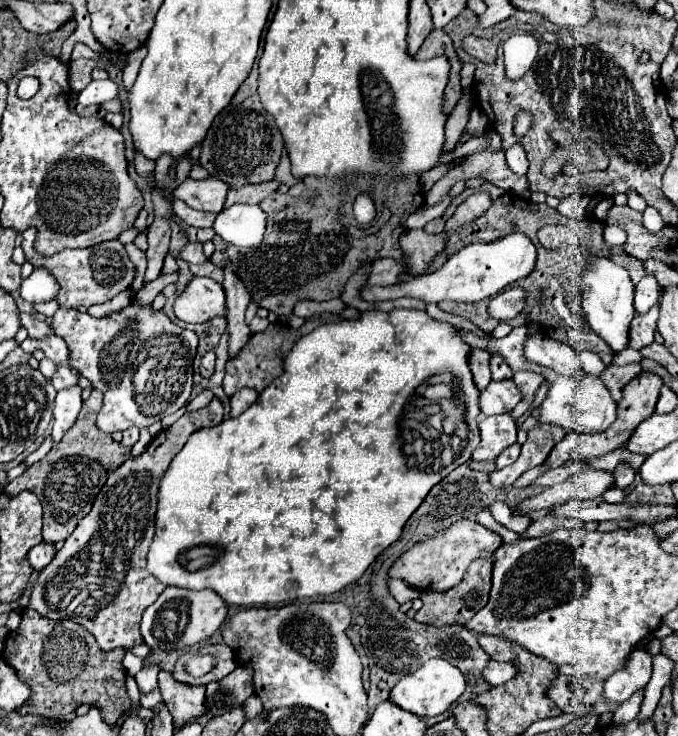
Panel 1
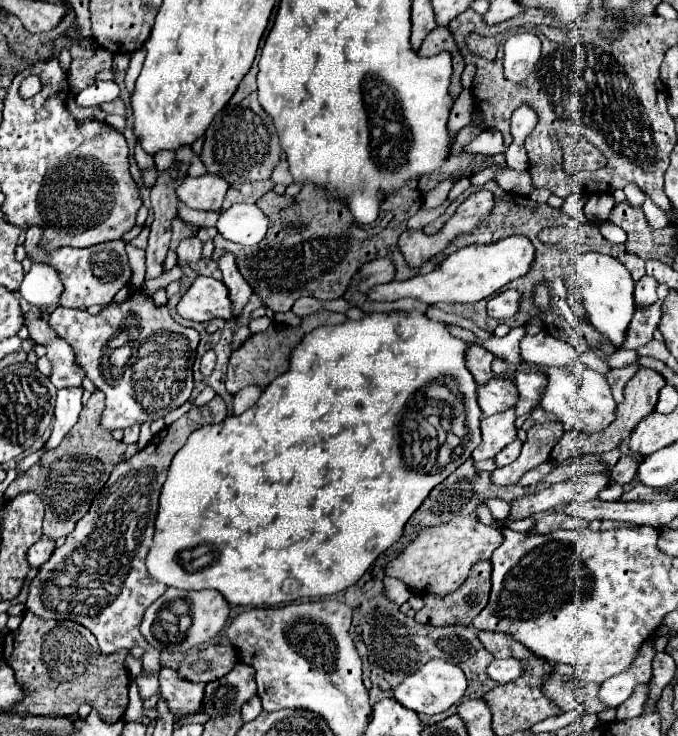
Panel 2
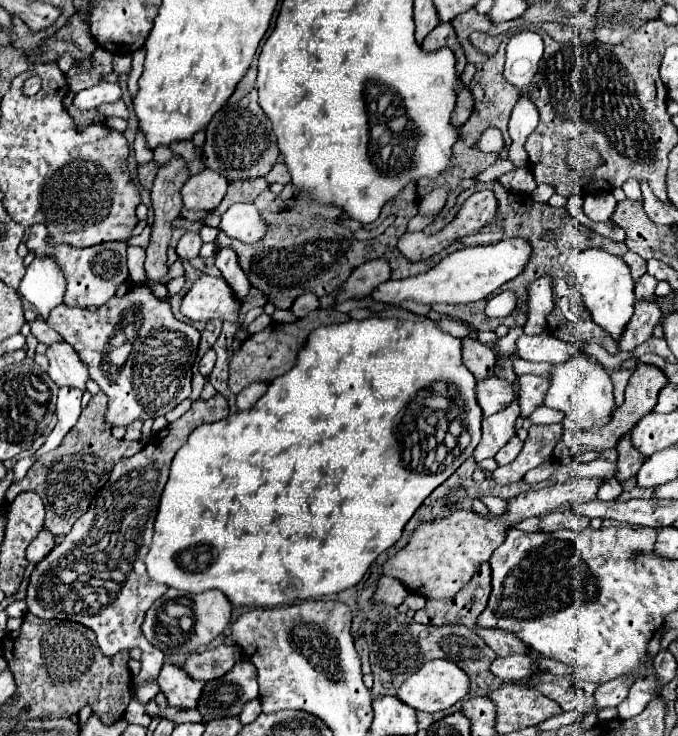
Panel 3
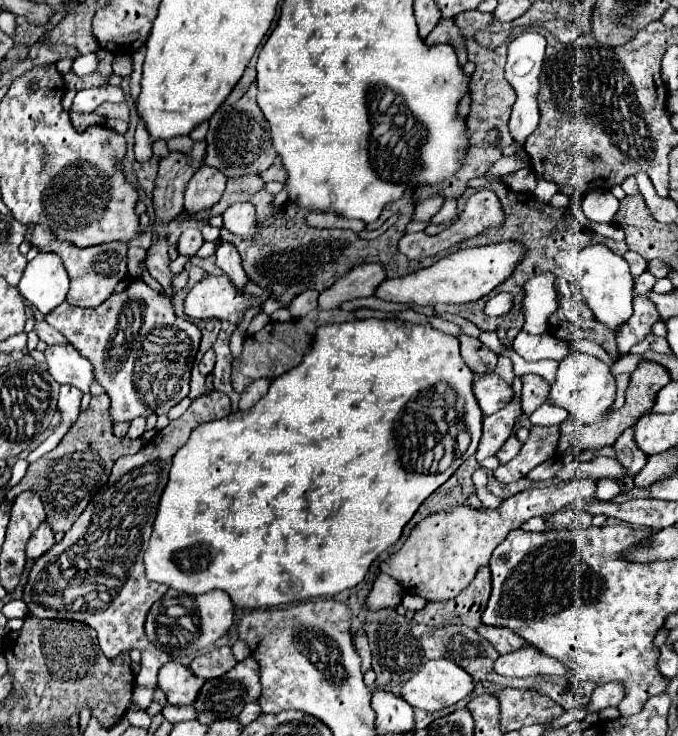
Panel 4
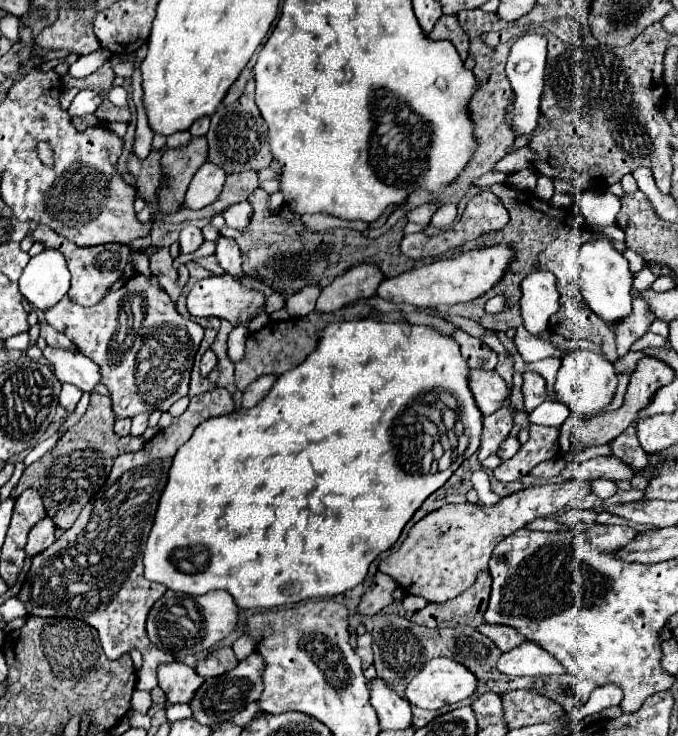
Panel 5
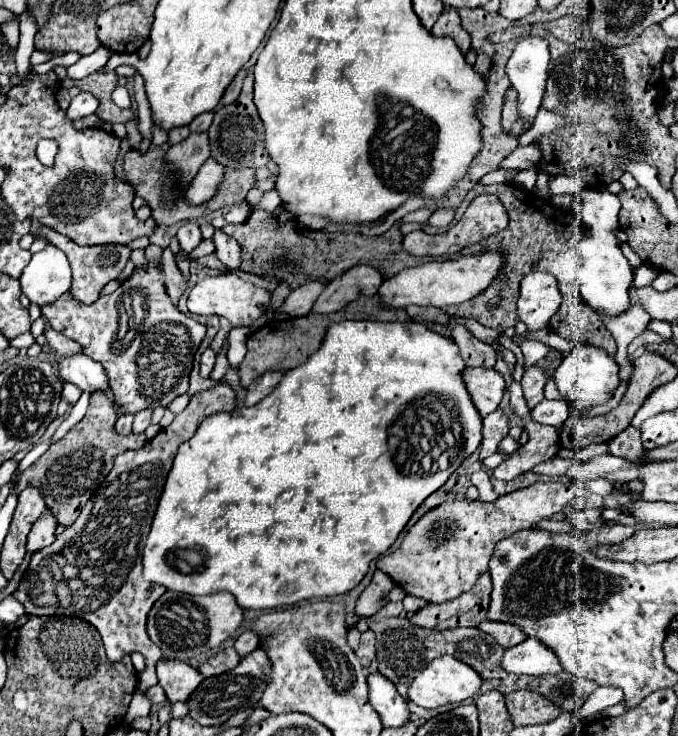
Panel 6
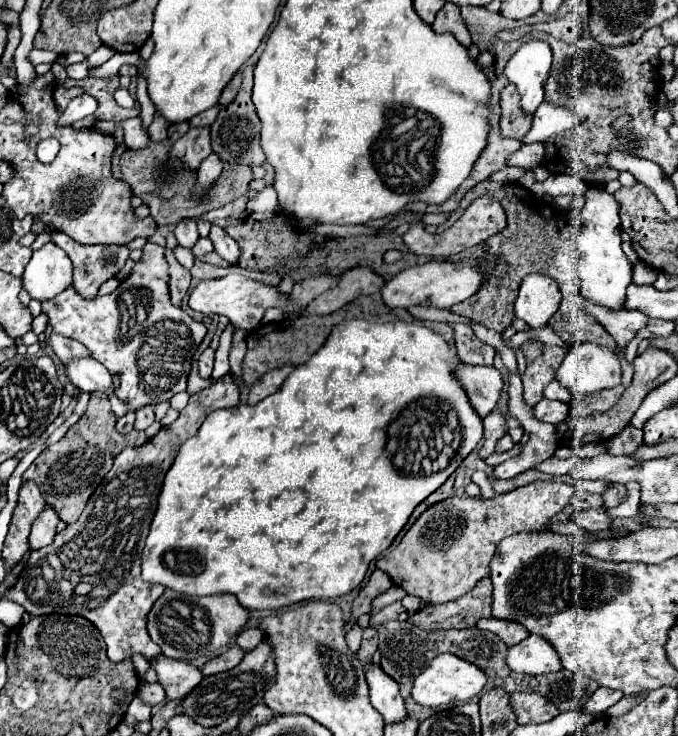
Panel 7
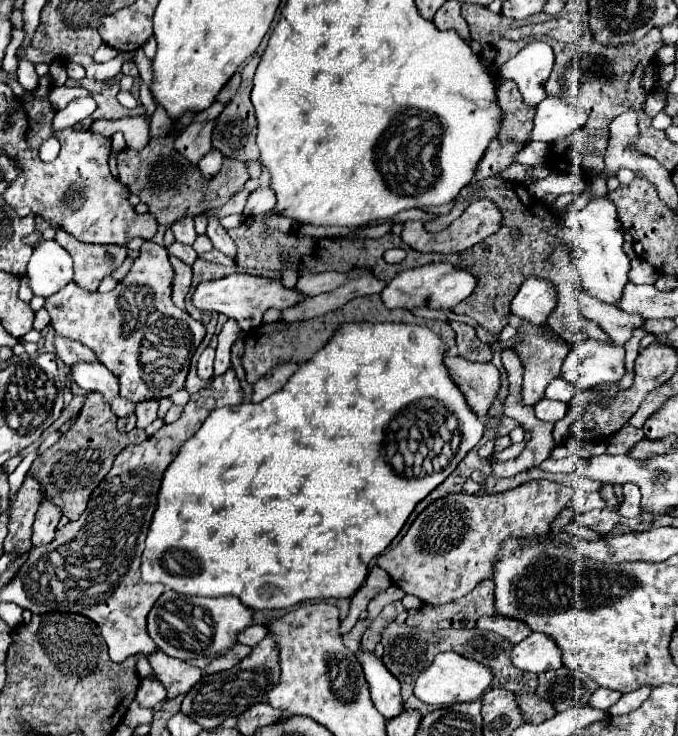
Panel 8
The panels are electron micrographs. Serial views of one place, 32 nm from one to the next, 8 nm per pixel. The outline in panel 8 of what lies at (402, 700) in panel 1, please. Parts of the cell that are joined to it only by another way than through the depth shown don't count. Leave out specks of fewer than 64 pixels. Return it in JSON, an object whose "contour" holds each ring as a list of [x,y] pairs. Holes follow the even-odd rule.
{"contour":[[[442,652],[416,678],[414,696],[424,704],[440,706],[440,708],[456,704],[456,702],[472,702],[486,692],[492,678],[494,678],[492,670],[486,670],[486,666],[480,666],[478,662],[472,662],[468,658],[460,658],[460,654],[454,654],[454,652]]]}

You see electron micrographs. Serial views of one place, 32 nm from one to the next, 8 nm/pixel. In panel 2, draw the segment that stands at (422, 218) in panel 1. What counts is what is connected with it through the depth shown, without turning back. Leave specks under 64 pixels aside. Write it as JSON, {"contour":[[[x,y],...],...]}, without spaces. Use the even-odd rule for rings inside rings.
{"contour":[[[447,199],[440,207],[432,210],[420,209],[414,216],[412,216],[407,224],[410,230],[421,230],[429,223],[439,218],[447,209],[450,202]]]}

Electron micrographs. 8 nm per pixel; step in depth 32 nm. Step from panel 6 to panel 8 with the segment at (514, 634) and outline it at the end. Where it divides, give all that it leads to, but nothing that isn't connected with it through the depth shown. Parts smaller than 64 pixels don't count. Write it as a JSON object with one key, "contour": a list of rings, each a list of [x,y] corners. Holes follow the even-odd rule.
{"contour":[[[484,616],[476,622],[476,626],[480,630],[492,630],[496,634],[500,634],[502,638],[510,640],[510,644],[518,644],[522,642],[526,636],[530,636],[532,632],[528,628],[524,628],[524,622],[514,622],[510,618],[498,618],[498,616]]]}

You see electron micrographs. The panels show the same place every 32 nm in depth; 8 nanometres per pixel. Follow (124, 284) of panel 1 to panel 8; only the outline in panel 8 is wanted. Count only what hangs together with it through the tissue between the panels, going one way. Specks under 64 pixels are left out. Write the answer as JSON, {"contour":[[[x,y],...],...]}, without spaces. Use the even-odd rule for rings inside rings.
{"contour":[[[58,230],[54,240],[72,256],[74,282],[86,292],[96,292],[102,278],[110,276],[128,256],[128,248],[76,242],[64,230]]]}

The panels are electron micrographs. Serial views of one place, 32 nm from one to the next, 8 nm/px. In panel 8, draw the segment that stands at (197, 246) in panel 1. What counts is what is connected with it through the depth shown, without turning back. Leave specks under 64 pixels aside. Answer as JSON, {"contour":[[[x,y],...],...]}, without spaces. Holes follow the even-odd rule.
{"contour":[[[180,218],[180,222],[172,224],[172,232],[176,236],[176,240],[180,244],[186,244],[186,246],[192,246],[194,240],[196,240],[196,230],[194,230],[194,220],[192,218]]]}

